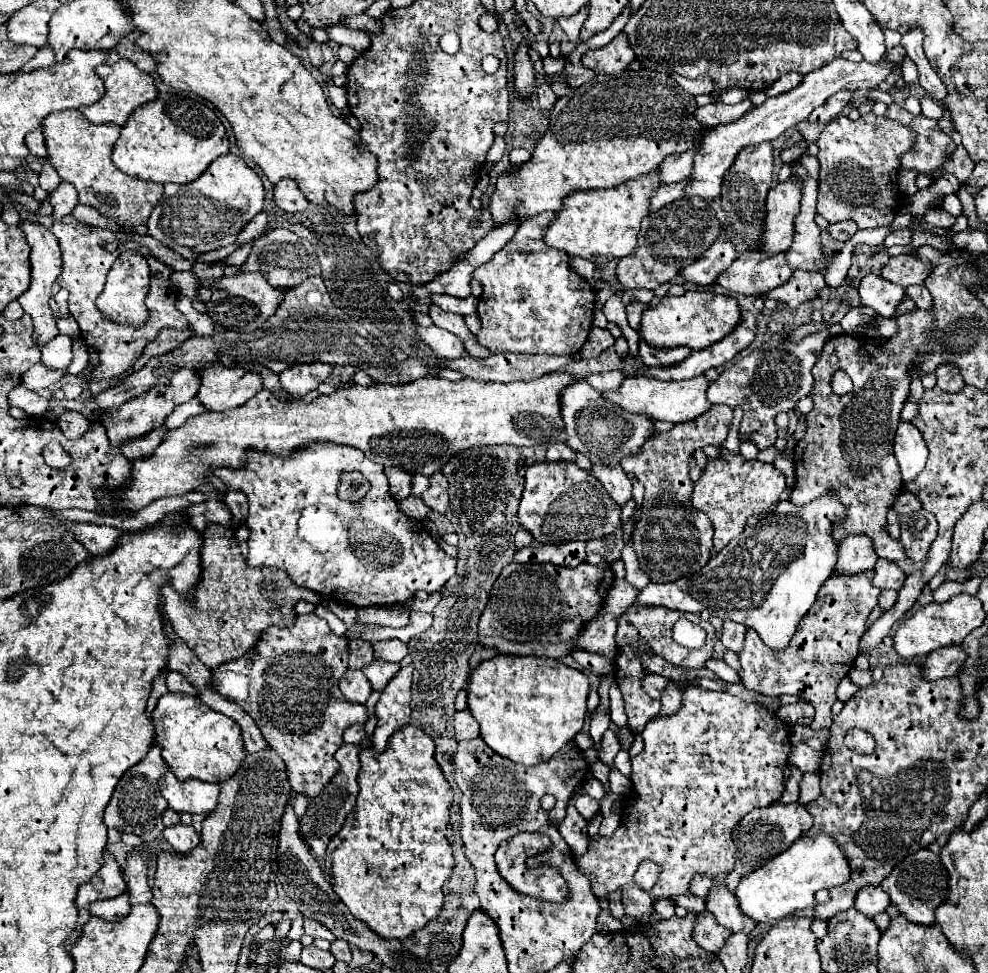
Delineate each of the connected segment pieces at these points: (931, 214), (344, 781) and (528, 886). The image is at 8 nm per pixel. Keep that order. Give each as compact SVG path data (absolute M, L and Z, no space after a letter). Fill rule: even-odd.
M929 209L925 213L925 221L929 225L935 225L935 227L943 227L943 229L951 229L955 225L955 217L949 215L947 211L943 209Z
M343 743L339 747L339 753L335 753L335 759L339 761L339 773L333 777L333 781L327 783L327 789L323 789L323 793L319 793L319 797L309 801L307 813L299 819L299 835L303 837L303 841L307 841L307 847L311 849L311 853L317 859L325 857L327 845L331 841L331 837L335 837L335 833L343 827L347 815L351 813L353 805L355 805L355 797L359 793L359 785L357 785L357 773L359 773L359 751L361 745L347 745Z
M519 833L515 835L513 839L509 841L503 841L495 853L495 861L497 861L497 867L499 867L499 873L503 875L503 879L513 887L517 889L519 893L523 895L529 895L537 901L549 901L549 903L561 903L567 899L569 895L569 889L567 889L567 883L565 879L561 877L561 871L553 865L539 865L539 867L529 867L527 865L527 859L529 857L535 857L535 855L541 855L541 843L551 843L545 835L541 833Z

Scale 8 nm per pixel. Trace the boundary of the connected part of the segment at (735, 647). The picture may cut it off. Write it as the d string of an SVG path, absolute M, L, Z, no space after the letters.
M725 621L723 623L723 633L721 633L721 643L733 651L733 653L741 653L743 649L743 637L745 637L745 627L739 625L739 623L733 623L733 621Z

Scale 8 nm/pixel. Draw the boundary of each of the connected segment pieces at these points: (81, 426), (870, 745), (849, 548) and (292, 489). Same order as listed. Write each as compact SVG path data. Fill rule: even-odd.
M65 411L65 413L57 419L57 425L59 425L59 429L63 431L63 435L65 435L67 439L79 439L79 437L89 429L91 421L89 421L85 415L77 413L77 411Z
M859 728L849 729L844 738L845 745L852 751L857 751L861 755L873 753L875 751L875 741L871 733Z
M853 535L839 543L837 563L835 563L833 573L839 573L839 575L863 573L863 571L873 569L875 561L877 557L875 557L873 543L863 535Z
M315 443L291 453L287 459L257 451L247 451L247 455L247 465L241 469L215 469L215 475L227 485L227 492L237 489L249 497L249 517L245 521L249 529L247 565L273 565L287 571L299 587L361 607L405 603L421 589L441 589L455 575L455 559L431 539L423 523L417 527L415 519L399 511L397 501L389 495L383 465L363 457L359 449ZM347 471L361 471L371 481L369 493L357 505L341 501L335 493L341 473Z

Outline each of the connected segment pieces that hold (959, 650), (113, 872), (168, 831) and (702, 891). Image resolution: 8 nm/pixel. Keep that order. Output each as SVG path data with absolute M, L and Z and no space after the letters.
M943 647L935 649L935 653L929 653L923 663L919 663L921 677L925 681L937 681L943 677L957 675L961 663L963 663L963 647Z
M103 851L103 867L89 883L79 887L75 905L87 907L97 899L113 899L123 895L125 891L127 891L127 883L123 881L123 869L109 851Z
M183 823L165 827L163 837L173 845L173 849L175 849L177 853L189 853L191 849L195 849L195 847L201 843L201 839L199 839L199 835L195 833L193 825L183 825Z
M695 877L695 881L691 883L689 893L697 895L697 897L707 897L707 891L711 889L711 885L713 885L713 881L709 877Z

